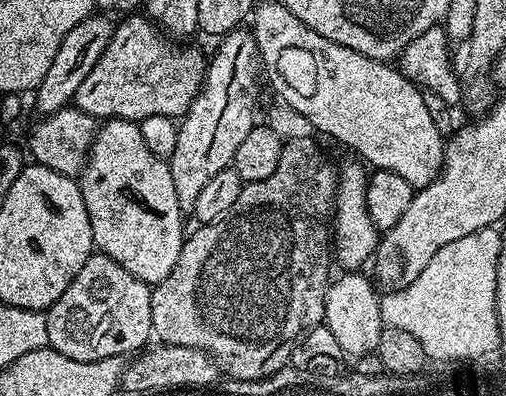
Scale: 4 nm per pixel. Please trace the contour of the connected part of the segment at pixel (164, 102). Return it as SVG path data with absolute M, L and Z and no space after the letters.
M125 16L120 19L122 22L116 23L107 48L103 48L103 56L95 60L95 68L91 68L91 72L87 72L87 77L83 79L83 84L79 84L75 105L78 110L87 112L98 120L125 118L128 122L140 123L147 116L180 119L201 91L201 83L205 81L206 55L201 55L193 46L185 46L189 44L174 44L162 33L157 23L148 17L135 17L137 16Z

